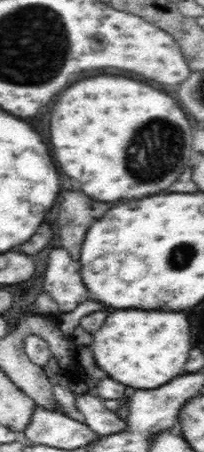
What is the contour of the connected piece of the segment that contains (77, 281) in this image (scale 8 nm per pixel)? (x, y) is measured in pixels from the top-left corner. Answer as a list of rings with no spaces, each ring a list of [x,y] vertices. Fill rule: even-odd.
[[[53,244],[42,288],[57,302],[59,313],[70,313],[90,299],[80,270],[79,261],[73,260],[63,247]]]

